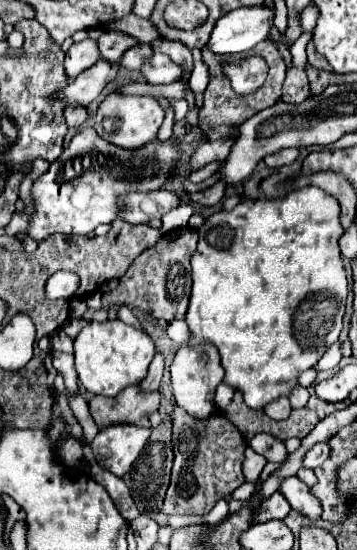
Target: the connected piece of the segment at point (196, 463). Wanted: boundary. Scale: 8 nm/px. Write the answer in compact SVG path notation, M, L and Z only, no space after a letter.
M174 405L170 417L174 437L174 465L162 513L206 515L218 499L226 497L246 481L242 473L246 441L220 409L214 409L208 419L196 419L182 407Z

